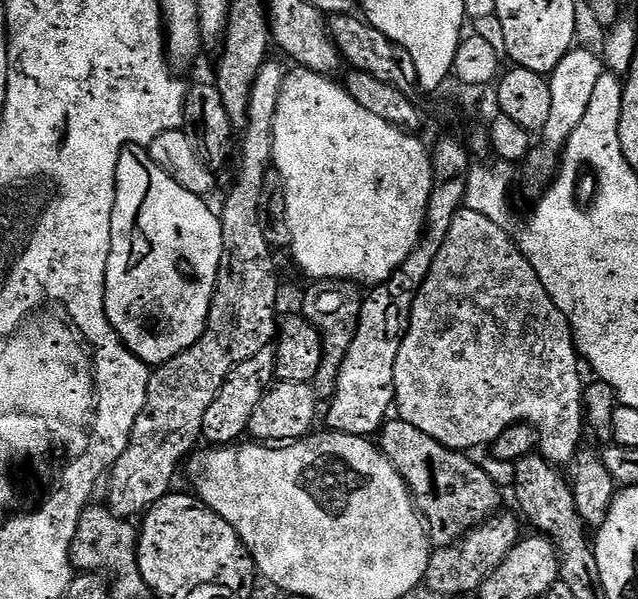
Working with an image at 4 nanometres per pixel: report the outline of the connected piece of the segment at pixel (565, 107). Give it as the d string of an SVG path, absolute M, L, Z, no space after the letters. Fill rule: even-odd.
M572 48L548 78L552 92L549 120L539 135L541 147L536 146L525 160L527 175L535 181L545 183L554 176L563 148L567 145L569 136L573 135L573 131L581 125L581 120L588 113L589 102L593 99L597 79L605 72L604 62L596 52L594 54L587 49L579 48Z

